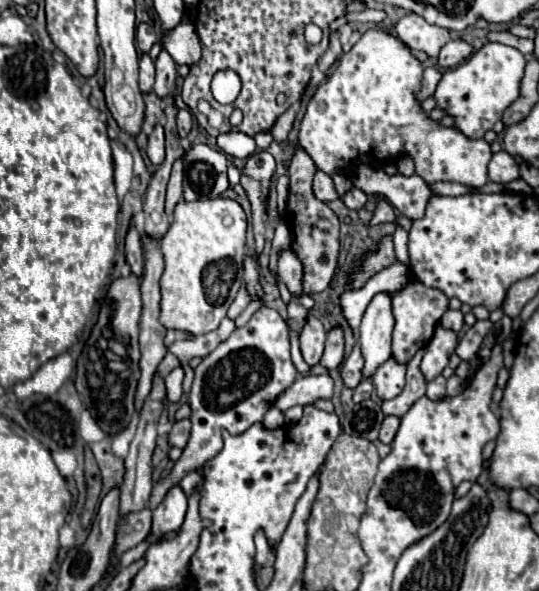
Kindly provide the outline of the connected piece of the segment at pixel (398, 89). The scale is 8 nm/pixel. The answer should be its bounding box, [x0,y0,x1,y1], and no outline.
[300,29,490,189]

